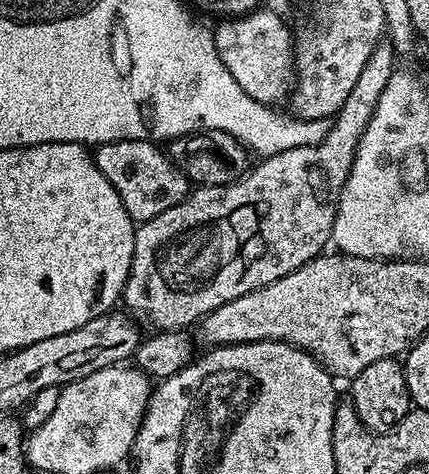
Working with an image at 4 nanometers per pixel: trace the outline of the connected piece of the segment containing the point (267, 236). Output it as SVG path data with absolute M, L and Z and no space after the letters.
M384 39L380 41L377 47L373 47L373 55L369 55L369 63L365 63L365 68L361 71L361 79L357 79L357 84L353 87L353 91L349 91L349 99L345 99L345 103L340 107L338 113L335 114L333 120L330 122L329 128L327 130L327 134L325 135L325 139L321 139L316 143L316 145L306 145L305 147L289 147L289 151L281 151L277 155L273 155L272 157L262 158L258 162L259 166L248 168L247 172L243 174L242 177L239 178L238 181L234 181L233 183L229 183L228 185L200 185L198 187L192 188L190 192L187 194L187 198L181 203L177 203L173 207L169 207L165 211L161 211L161 215L153 215L153 219L149 219L148 221L142 222L135 230L135 247L133 249L133 263L131 264L131 270L129 271L129 279L125 283L125 287L123 288L123 296L121 298L122 304L125 306L126 312L130 314L132 318L136 322L142 323L144 326L152 325L150 328L155 331L183 331L188 327L186 325L194 326L196 323L203 320L203 316L207 314L209 311L213 311L217 307L221 307L221 303L229 303L233 299L237 299L241 295L245 295L249 291L253 291L254 289L260 289L261 287L265 287L269 283L273 283L277 279L281 279L285 275L289 275L293 271L297 271L297 267L301 267L305 263L309 263L313 258L320 256L328 248L329 242L331 240L331 232L333 231L333 219L335 218L335 212L337 211L337 207L339 206L339 196L341 195L341 191L345 187L345 179L349 179L349 171L353 167L353 159L357 155L357 147L361 143L361 135L365 135L365 127L369 127L369 119L373 119L373 111L377 111L377 103L381 100L381 91L385 91L385 83L389 83L389 79L392 75L395 74L397 68L397 54L394 47L391 45L390 40Z

